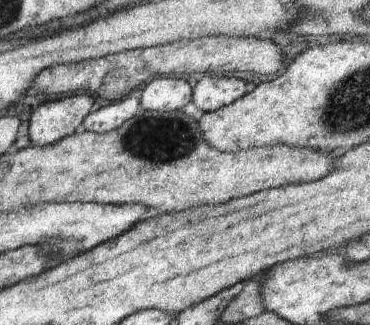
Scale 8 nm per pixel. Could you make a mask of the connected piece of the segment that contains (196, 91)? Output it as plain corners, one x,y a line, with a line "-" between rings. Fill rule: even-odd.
209,74
197,82
192,92
195,106
204,113
211,113
240,100
249,90
243,80
218,78

